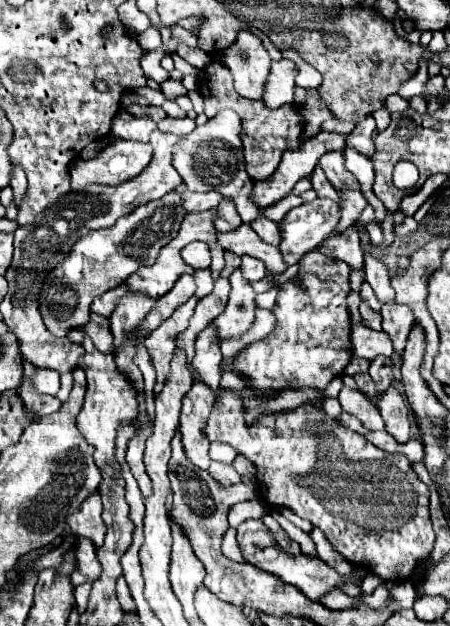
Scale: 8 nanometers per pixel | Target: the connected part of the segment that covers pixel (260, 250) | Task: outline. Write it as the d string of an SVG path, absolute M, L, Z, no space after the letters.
M243 222L233 232L225 232L225 234L217 232L217 242L227 252L233 252L237 256L247 254L247 256L253 256L253 258L265 262L265 266L271 274L285 272L285 262L277 250L277 246L265 244L247 222Z

